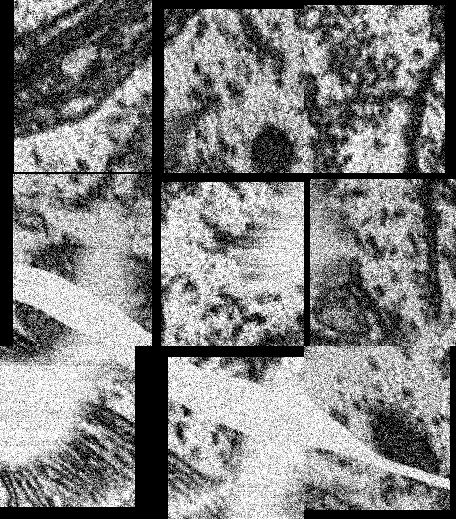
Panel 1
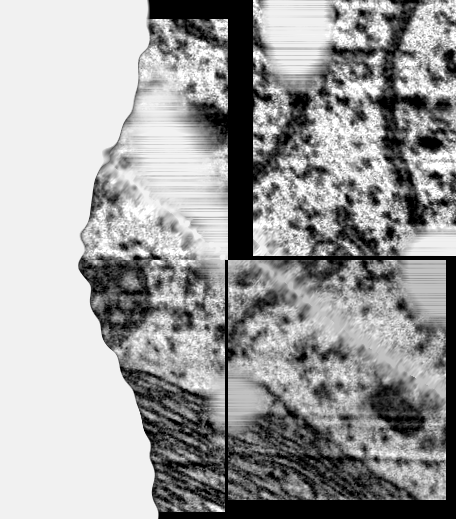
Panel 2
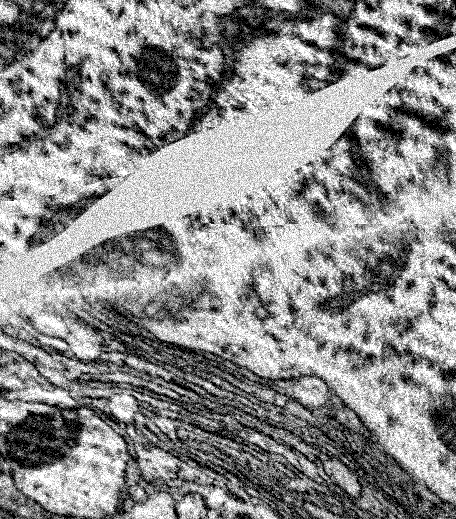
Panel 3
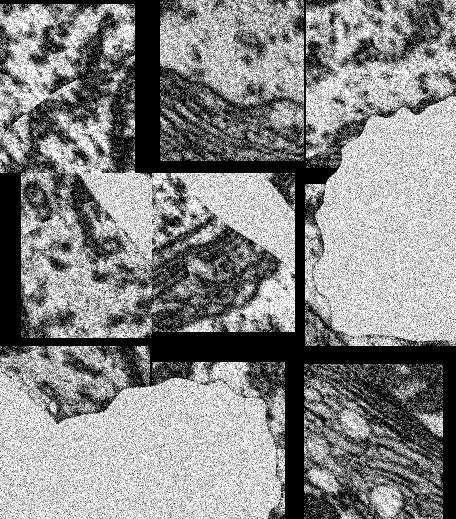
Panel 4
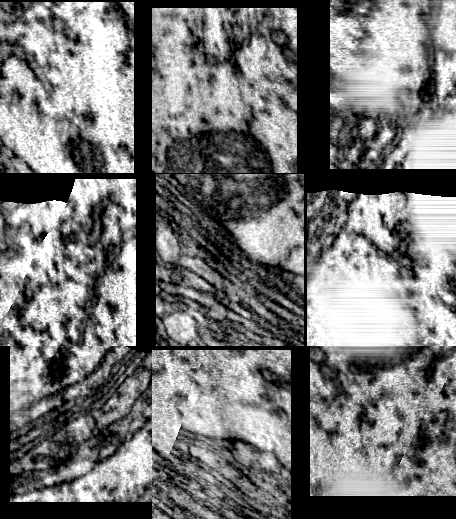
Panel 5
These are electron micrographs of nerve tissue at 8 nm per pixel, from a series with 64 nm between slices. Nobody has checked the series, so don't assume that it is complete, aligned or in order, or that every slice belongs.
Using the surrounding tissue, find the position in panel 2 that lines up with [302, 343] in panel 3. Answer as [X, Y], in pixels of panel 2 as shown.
[235, 343]

